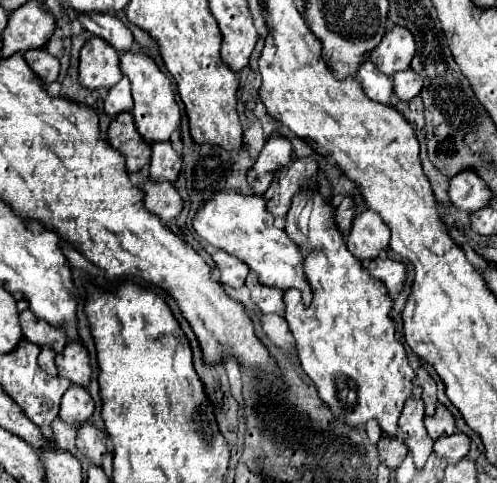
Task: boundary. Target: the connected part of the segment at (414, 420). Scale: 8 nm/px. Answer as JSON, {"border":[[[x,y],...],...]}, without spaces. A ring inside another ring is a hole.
{"border":[[[409,397],[401,417],[399,417],[399,429],[403,443],[409,447],[409,453],[413,455],[415,467],[423,467],[427,457],[433,451],[433,439],[427,435],[423,425],[423,399],[421,397]]]}

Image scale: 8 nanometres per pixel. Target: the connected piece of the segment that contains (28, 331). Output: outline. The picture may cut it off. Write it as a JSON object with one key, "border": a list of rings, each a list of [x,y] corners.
{"border":[[[29,309],[19,313],[19,321],[23,327],[25,339],[35,345],[49,345],[49,347],[53,347],[53,351],[61,351],[61,347],[67,343],[63,329],[57,329],[57,327],[45,323],[43,319],[37,319]]]}

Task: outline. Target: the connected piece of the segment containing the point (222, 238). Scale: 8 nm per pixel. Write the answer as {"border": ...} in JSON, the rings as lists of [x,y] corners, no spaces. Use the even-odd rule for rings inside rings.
{"border":[[[231,189],[217,191],[209,201],[201,205],[201,209],[193,217],[193,229],[199,237],[203,237],[209,245],[227,251],[249,265],[259,275],[259,281],[271,287],[301,289],[303,303],[311,303],[311,287],[303,273],[305,253],[293,243],[283,229],[275,227],[273,215],[265,207],[265,199],[259,195],[241,195]],[[295,281],[295,283],[289,283]]]}

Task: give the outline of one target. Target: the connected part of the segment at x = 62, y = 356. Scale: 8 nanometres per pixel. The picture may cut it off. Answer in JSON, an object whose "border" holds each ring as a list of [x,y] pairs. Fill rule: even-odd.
{"border":[[[79,339],[69,341],[61,353],[55,355],[57,375],[69,379],[71,383],[77,383],[81,387],[89,385],[91,379],[91,367],[89,367],[89,355],[87,349]]]}

